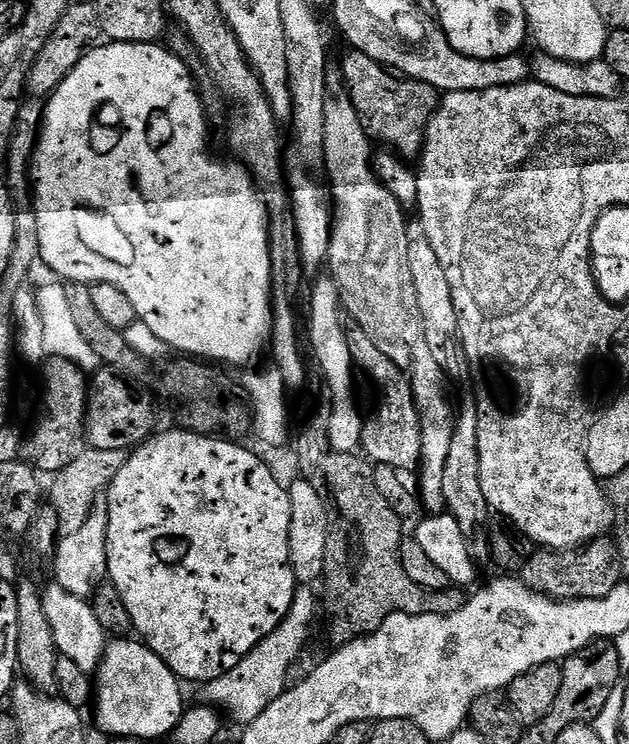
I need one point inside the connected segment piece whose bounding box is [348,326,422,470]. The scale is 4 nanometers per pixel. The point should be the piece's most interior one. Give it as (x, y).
(392, 437)

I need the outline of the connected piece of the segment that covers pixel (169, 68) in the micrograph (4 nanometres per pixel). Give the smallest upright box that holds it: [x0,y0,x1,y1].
[32,42,272,365]

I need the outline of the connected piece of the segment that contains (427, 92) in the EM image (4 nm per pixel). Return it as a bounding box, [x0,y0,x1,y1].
[340,51,440,160]

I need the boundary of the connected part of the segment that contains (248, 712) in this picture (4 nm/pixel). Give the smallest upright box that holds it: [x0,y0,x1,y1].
[205,586,316,728]

